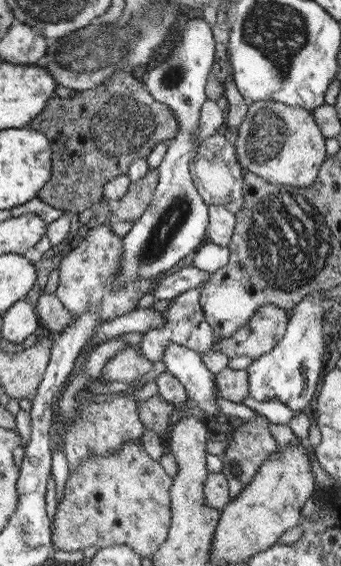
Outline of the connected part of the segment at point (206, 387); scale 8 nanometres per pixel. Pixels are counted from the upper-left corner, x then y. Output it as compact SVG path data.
M170 345L164 353L164 365L168 373L184 385L188 399L194 401L196 407L200 407L212 419L220 417L216 405L216 399L220 399L216 375L204 365L196 351L180 345Z

